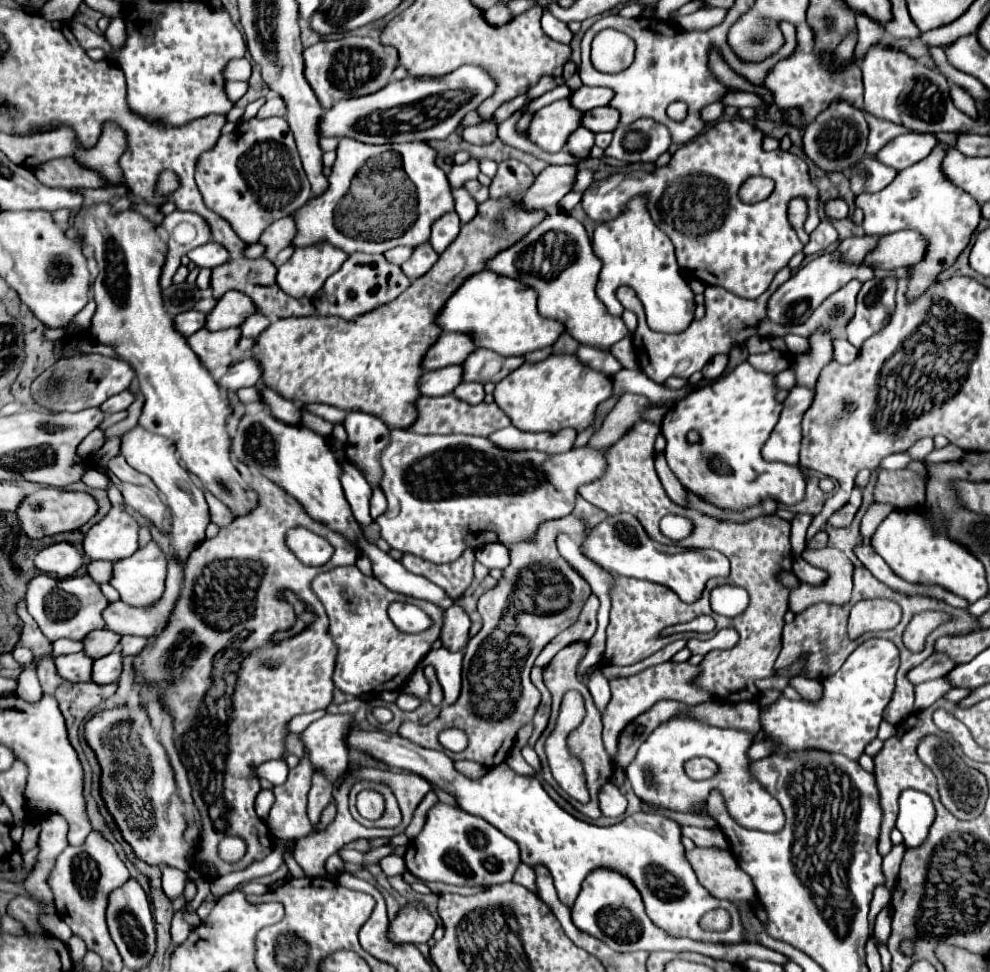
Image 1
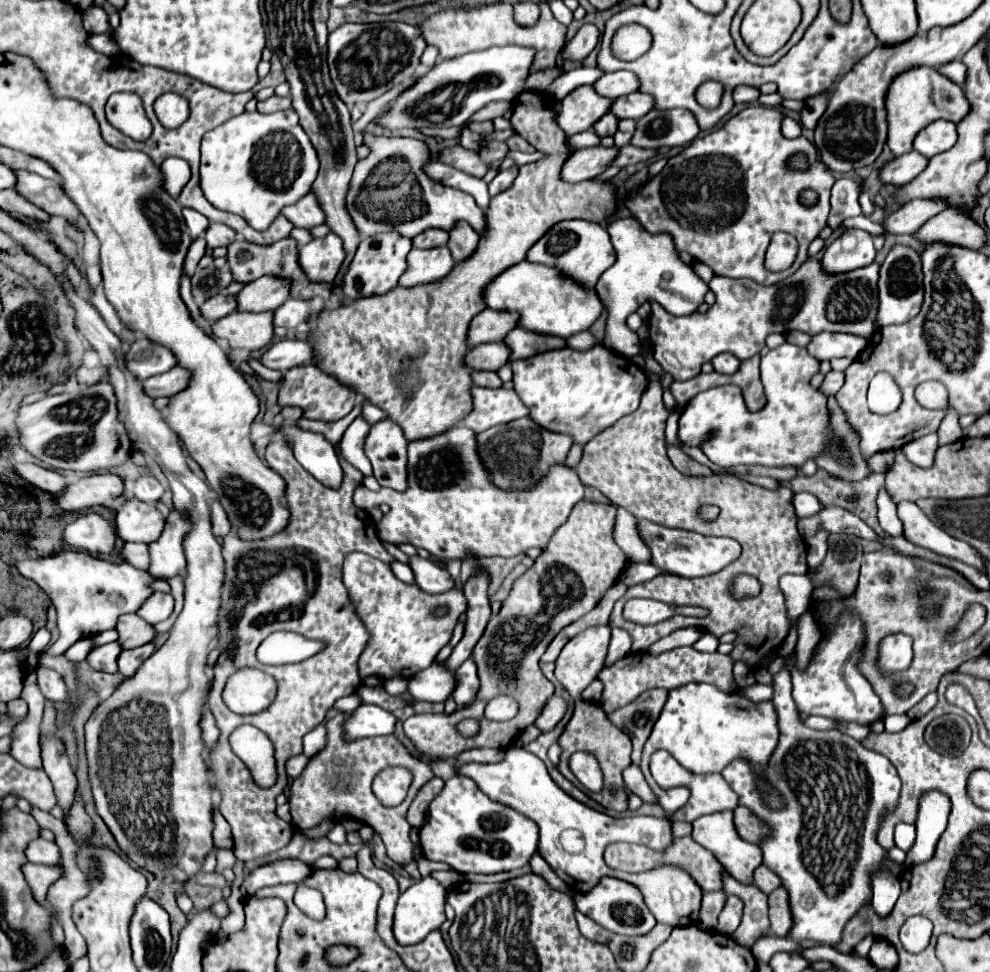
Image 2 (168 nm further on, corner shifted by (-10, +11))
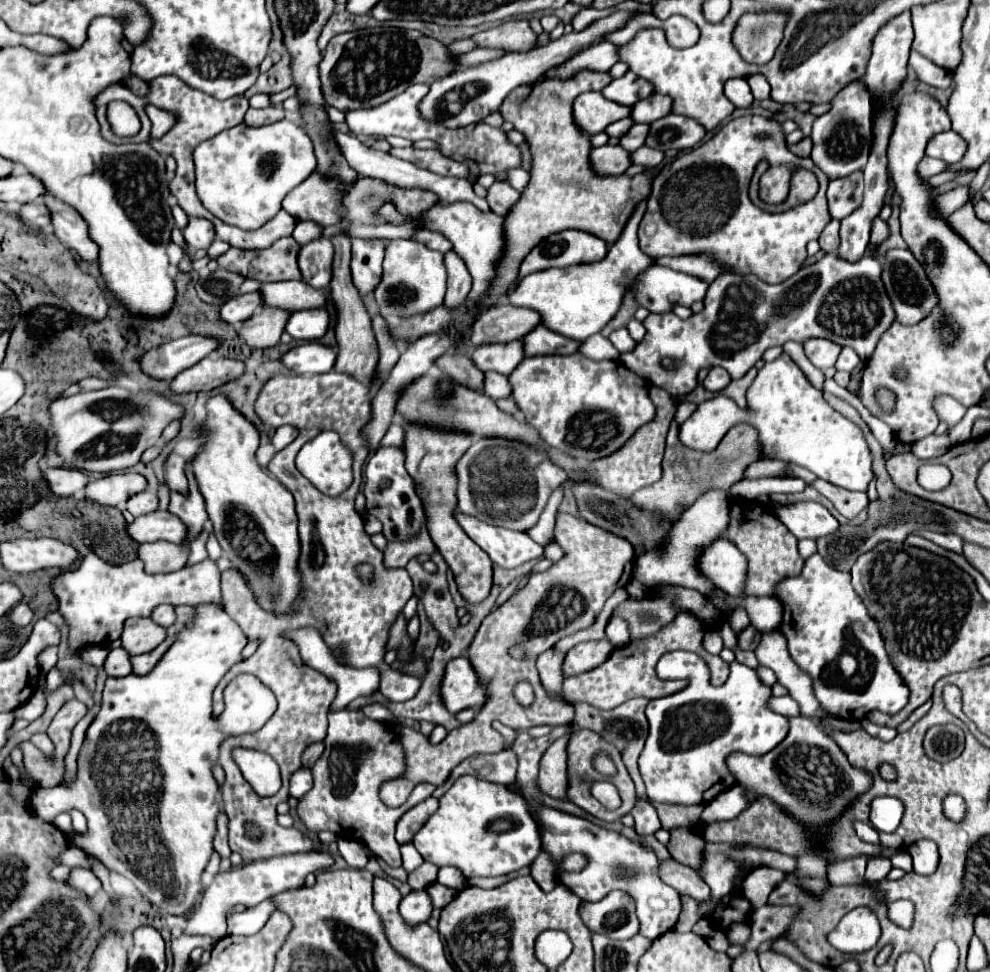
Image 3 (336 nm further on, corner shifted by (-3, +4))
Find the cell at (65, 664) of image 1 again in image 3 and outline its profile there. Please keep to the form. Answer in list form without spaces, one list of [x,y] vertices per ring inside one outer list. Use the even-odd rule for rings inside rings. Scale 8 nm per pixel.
[[[115,648],[109,652],[105,664],[103,664],[107,676],[127,676],[129,670],[129,654],[125,654],[123,648]]]

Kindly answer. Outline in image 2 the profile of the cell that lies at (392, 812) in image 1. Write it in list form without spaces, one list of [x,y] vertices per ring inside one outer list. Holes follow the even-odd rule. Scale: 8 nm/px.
[[[338,713],[326,723],[326,729],[328,729],[326,747],[318,755],[314,755],[306,765],[304,773],[292,781],[290,801],[288,801],[290,813],[292,813],[292,825],[300,829],[312,829],[326,819],[334,821],[334,819],[342,820],[345,816],[351,817],[354,821],[370,825],[382,837],[388,857],[400,865],[406,865],[414,859],[414,845],[408,837],[410,825],[406,821],[406,811],[414,801],[416,793],[420,791],[420,787],[428,783],[434,777],[434,773],[430,765],[412,757],[408,749],[394,735],[364,737],[354,741],[344,739],[342,725],[346,719],[348,719],[348,713]],[[394,765],[410,769],[414,775],[414,781],[410,785],[408,797],[398,807],[384,807],[372,793],[372,781],[382,769],[394,767]]]

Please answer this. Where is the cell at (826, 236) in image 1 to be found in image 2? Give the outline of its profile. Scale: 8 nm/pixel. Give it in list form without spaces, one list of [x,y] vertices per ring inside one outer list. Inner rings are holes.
[[[842,177],[832,187],[832,211],[828,217],[828,225],[838,229],[844,219],[862,215],[858,197],[862,195],[862,183],[854,181],[852,177]]]

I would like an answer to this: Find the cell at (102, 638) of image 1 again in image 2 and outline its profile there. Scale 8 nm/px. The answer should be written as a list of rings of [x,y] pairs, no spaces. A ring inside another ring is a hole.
[[[126,613],[126,615],[122,615],[122,617],[118,619],[116,629],[118,629],[118,633],[120,633],[118,643],[122,645],[122,649],[134,649],[134,647],[146,645],[146,643],[150,643],[150,641],[156,637],[154,625],[146,623],[146,621],[140,619],[136,613]]]

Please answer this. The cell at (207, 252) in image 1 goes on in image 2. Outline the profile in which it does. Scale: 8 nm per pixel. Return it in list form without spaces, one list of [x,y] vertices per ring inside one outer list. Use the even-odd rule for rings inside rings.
[[[210,223],[206,233],[206,243],[210,249],[216,249],[216,247],[228,247],[232,241],[234,241],[234,231],[228,227],[228,225],[220,225],[220,223]]]

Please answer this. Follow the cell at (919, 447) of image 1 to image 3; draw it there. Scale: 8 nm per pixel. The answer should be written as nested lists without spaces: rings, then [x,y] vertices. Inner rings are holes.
[[[937,394],[933,398],[933,410],[941,422],[947,424],[947,428],[953,428],[965,414],[965,406],[957,404],[949,394]]]

